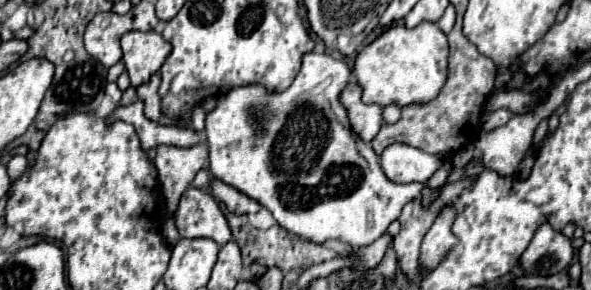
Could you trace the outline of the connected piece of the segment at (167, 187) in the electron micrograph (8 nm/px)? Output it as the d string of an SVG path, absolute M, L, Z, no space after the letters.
M206 142L196 144L192 148L176 148L164 144L156 146L154 166L158 170L162 202L168 212L176 210L182 192L190 186L190 182L202 168L206 156L208 156Z

